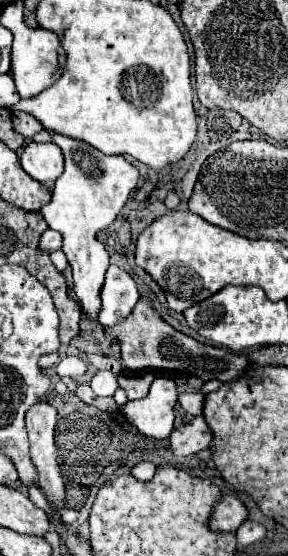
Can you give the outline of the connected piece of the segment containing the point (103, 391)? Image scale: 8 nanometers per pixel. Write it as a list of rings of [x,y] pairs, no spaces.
[[[99,371],[97,375],[93,375],[89,385],[91,385],[93,393],[99,395],[99,397],[111,397],[115,393],[115,389],[119,387],[117,385],[117,375],[113,375],[111,371]]]

